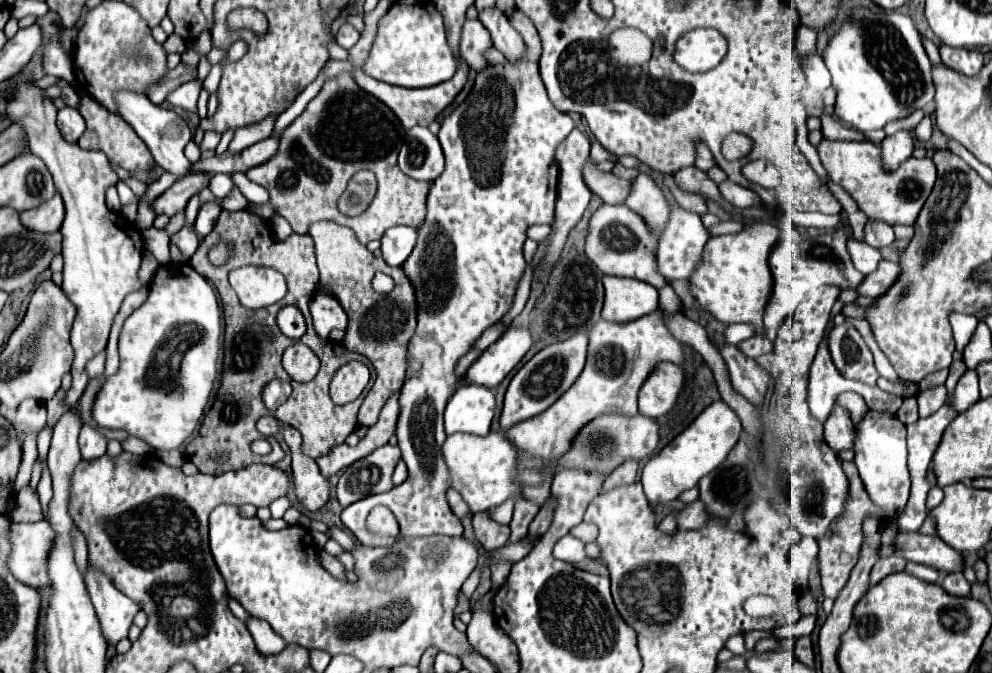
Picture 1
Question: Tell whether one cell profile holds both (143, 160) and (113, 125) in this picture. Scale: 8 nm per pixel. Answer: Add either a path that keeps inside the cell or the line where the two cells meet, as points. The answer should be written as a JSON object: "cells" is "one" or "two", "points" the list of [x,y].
{"cells":"one","points":[[123,146]]}

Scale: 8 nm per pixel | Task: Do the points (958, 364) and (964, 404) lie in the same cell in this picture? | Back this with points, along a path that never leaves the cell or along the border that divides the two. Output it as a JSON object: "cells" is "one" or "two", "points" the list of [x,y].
{"cells":"two","points":[[950,400],[954,395],[954,388],[957,386],[959,379],[968,370]]}

